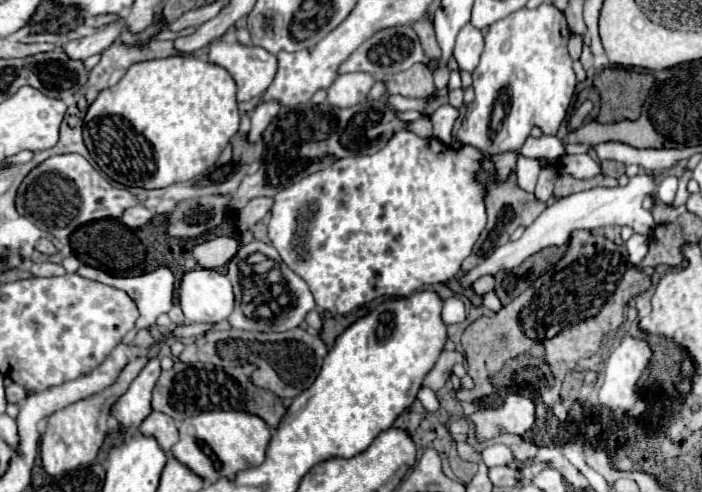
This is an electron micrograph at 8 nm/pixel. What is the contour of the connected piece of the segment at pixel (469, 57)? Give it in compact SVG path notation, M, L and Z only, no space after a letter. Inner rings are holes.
M472 23L464 25L456 37L456 45L452 53L460 69L472 71L478 65L482 51L484 51L484 33L476 29Z

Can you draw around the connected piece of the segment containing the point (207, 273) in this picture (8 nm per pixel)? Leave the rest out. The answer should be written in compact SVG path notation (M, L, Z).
M216 269L186 271L178 301L188 321L224 321L234 311L234 293L226 275Z

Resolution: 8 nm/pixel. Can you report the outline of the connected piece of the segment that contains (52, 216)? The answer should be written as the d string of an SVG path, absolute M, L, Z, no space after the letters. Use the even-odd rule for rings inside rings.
M66 153L66 155L54 155L44 163L36 165L20 183L14 203L16 211L22 217L30 219L38 229L52 233L56 239L64 239L78 225L84 225L88 221L106 217L120 219L124 209L134 207L138 203L142 205L142 199L138 199L128 189L114 187L82 155Z

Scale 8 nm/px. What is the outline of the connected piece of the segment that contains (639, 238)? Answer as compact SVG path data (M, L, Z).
M634 233L628 241L626 241L626 247L628 247L628 253L630 253L630 261L634 265L638 265L644 257L646 257L646 251L648 251L648 237L640 235L640 233Z

